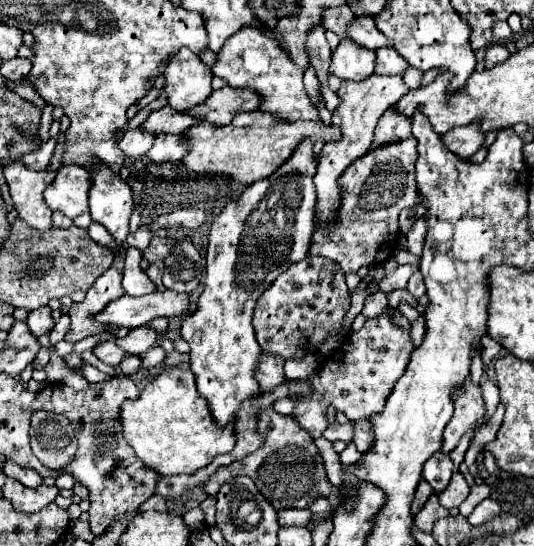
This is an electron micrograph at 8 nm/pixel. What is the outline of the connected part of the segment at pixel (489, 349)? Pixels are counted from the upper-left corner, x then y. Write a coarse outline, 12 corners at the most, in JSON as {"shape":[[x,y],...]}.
{"shape":[[489,335],[481,339],[482,361],[488,367],[500,353],[500,344]]}

